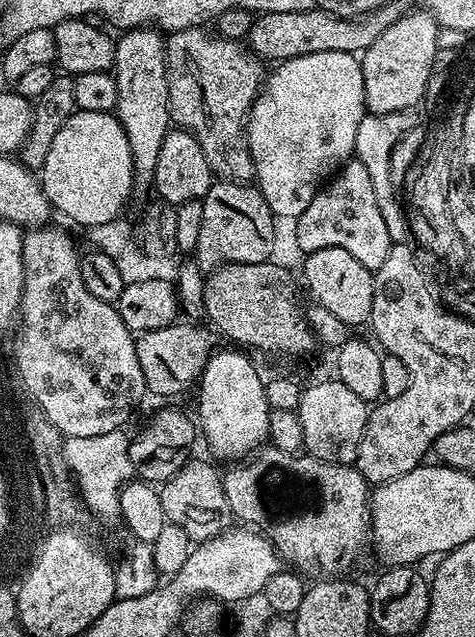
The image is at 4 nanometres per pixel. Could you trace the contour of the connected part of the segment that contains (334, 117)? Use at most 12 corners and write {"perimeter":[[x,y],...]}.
{"perimeter":[[303,54],[245,122],[256,187],[296,218],[354,155],[360,59]]}

